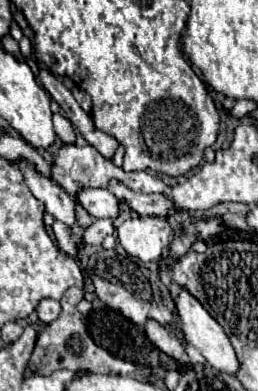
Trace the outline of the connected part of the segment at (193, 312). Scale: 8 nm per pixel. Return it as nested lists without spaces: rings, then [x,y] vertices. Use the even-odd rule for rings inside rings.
[[[184,289],[176,299],[176,309],[186,341],[200,349],[214,369],[236,375],[236,371],[240,371],[240,361],[236,359],[236,351],[232,351],[226,331],[216,323],[216,319],[212,319],[208,311]]]

